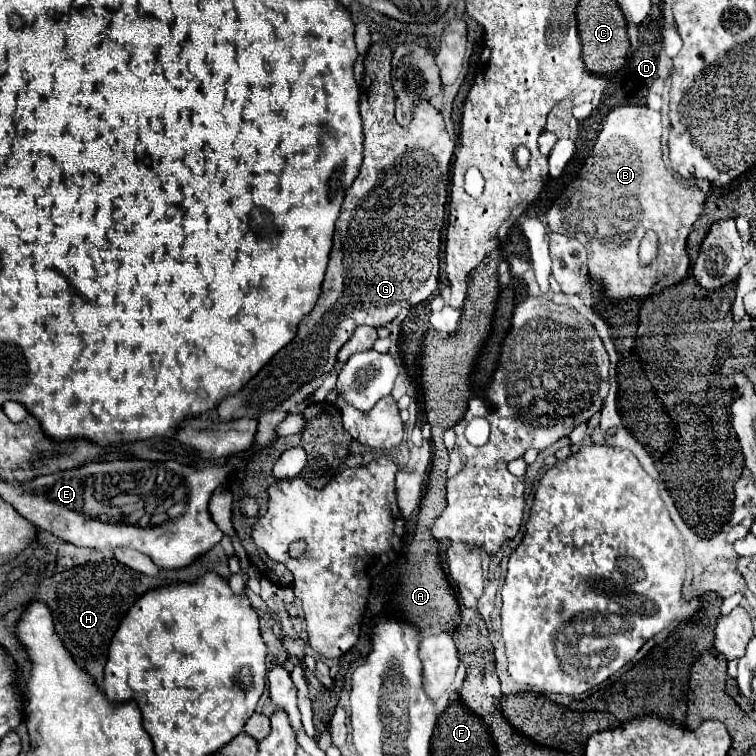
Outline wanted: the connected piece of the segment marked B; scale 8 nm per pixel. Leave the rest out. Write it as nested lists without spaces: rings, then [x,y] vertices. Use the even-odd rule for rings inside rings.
[[[646,105],[610,109],[578,177],[546,213],[552,231],[572,231],[586,245],[590,275],[604,283],[606,297],[656,295],[668,281],[676,283],[688,275],[686,239],[694,221],[702,215],[704,193],[696,185],[684,185],[666,169],[660,141],[662,123],[658,111]],[[648,229],[658,235],[658,255],[650,265],[642,267],[638,245]]]

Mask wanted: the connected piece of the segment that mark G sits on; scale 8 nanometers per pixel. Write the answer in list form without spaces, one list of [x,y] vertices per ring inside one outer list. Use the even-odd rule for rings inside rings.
[[[372,43],[364,57],[364,77],[360,83],[360,115],[364,123],[364,161],[352,187],[346,191],[342,211],[336,221],[334,245],[330,251],[328,271],[322,283],[322,293],[316,307],[300,321],[298,333],[274,359],[250,379],[242,391],[228,395],[216,409],[222,421],[238,417],[260,417],[288,399],[304,383],[330,373],[336,363],[338,349],[352,337],[358,325],[384,327],[406,305],[416,305],[428,299],[438,287],[438,249],[440,231],[444,225],[444,205],[448,197],[448,171],[456,141],[450,139],[440,111],[430,101],[420,101],[412,111],[408,125],[398,125],[394,119],[396,93],[390,83],[392,49],[382,43]]]

